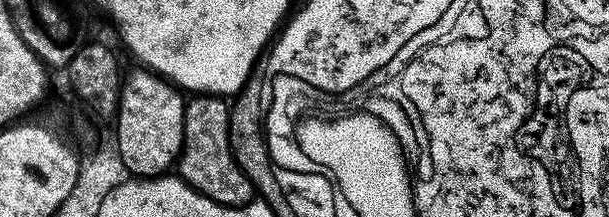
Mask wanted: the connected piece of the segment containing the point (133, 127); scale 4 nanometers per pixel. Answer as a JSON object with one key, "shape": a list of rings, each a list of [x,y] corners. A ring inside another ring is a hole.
{"shape":[[[135,69],[123,76],[120,84],[120,104],[116,107],[115,147],[120,150],[129,176],[159,177],[173,170],[179,160],[184,136],[185,96],[160,75],[147,69]]]}

